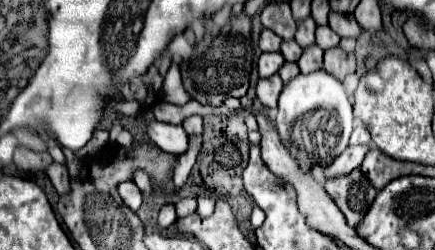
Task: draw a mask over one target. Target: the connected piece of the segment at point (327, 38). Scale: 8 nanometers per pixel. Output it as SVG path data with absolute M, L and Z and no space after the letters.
M317 27L317 43L319 47L325 51L325 49L331 49L331 47L337 47L339 45L339 35L335 31L331 31L331 27Z

